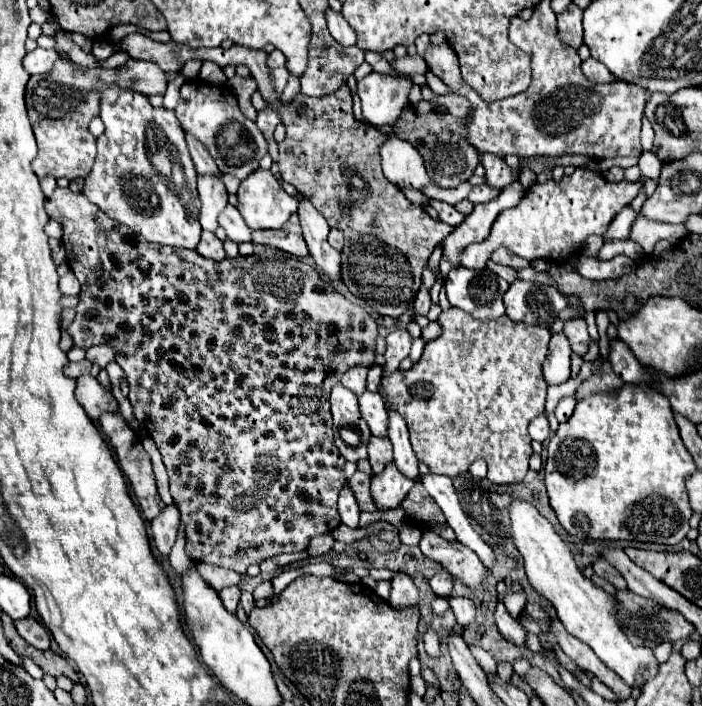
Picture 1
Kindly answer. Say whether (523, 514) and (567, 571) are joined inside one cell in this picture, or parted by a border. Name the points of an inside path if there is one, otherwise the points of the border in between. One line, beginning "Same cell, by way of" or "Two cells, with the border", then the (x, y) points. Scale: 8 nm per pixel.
Same cell, by way of (545, 544)

